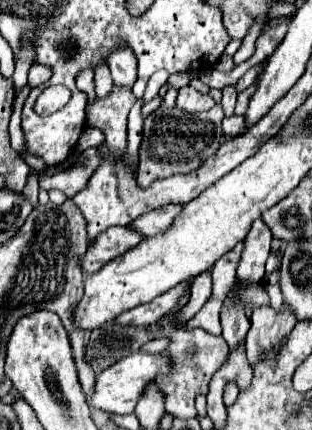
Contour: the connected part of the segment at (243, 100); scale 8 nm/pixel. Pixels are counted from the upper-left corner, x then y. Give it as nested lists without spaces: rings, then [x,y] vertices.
[[[263,71],[257,75],[257,79],[255,79],[255,83],[253,83],[251,87],[247,87],[243,93],[239,93],[239,97],[237,97],[237,107],[235,107],[235,115],[245,115],[247,107],[249,107],[249,101],[251,101],[251,97],[253,97],[253,93],[255,93],[257,85],[259,85],[261,75],[263,75]]]

